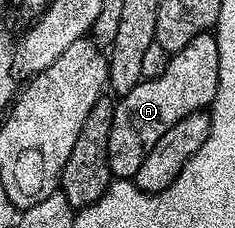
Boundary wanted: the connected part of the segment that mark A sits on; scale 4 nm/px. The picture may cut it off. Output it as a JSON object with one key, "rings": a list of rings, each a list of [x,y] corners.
{"rings":[[[202,32],[189,42],[180,52],[174,53],[168,59],[165,70],[157,78],[152,80],[140,80],[129,94],[125,94],[115,105],[113,114],[113,130],[109,130],[109,150],[107,151],[107,165],[111,168],[112,177],[133,178],[137,170],[141,170],[141,162],[145,162],[145,154],[157,146],[157,138],[169,130],[181,118],[185,118],[194,112],[210,109],[211,103],[217,94],[217,70],[219,69],[219,55],[217,54],[217,42],[211,32]]]}

